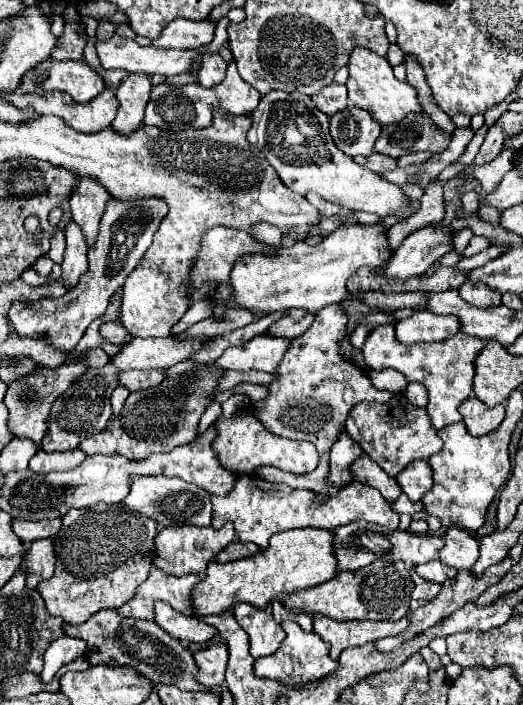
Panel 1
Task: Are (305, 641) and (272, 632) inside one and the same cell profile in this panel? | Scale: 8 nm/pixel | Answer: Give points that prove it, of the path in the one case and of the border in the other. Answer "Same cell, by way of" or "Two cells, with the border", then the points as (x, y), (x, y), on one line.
Two cells, with the border (256, 659), (274, 654), (279, 649), (279, 646), (281, 646), (286, 638), (286, 632), (283, 630), (281, 623)

